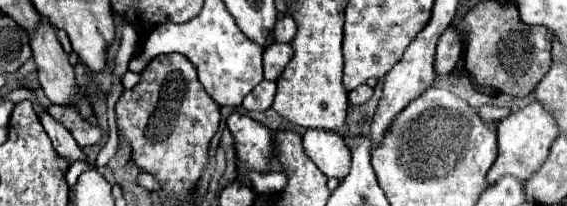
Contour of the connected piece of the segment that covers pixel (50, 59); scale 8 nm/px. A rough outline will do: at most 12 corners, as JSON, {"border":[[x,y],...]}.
{"border":[[41,20],[29,44],[53,104],[75,104],[91,120],[55,28]]}

